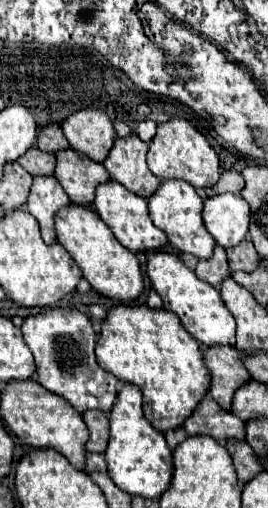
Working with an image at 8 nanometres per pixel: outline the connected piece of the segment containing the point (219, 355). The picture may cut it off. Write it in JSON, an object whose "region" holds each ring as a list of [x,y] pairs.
{"region":[[[207,346],[203,348],[203,360],[211,374],[209,394],[219,406],[229,410],[233,392],[251,378],[247,368],[231,346]]]}

